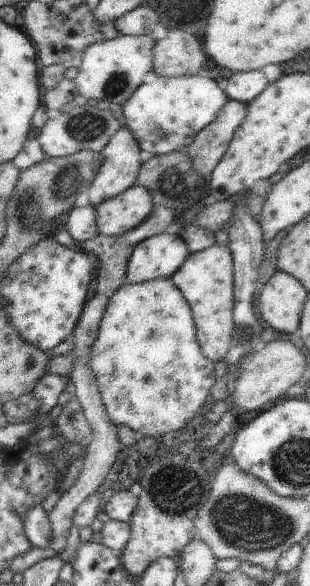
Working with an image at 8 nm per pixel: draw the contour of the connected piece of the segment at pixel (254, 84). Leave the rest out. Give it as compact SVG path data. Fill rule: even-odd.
M237 71L224 81L222 87L229 99L244 103L250 103L256 96L270 85L264 72Z

